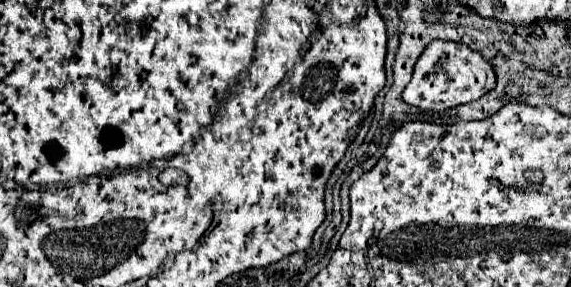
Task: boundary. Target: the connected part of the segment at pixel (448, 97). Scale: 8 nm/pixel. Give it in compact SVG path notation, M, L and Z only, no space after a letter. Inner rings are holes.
M432 41L416 61L412 81L402 93L402 99L414 107L428 111L446 111L480 99L496 85L492 65L476 51L454 41Z

